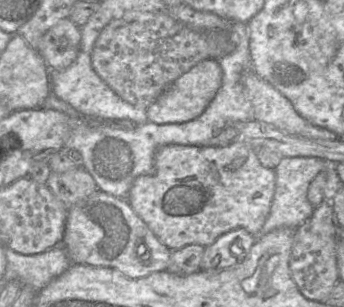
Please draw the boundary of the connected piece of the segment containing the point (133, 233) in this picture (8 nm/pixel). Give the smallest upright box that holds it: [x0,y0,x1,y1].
[63,189,171,278]

